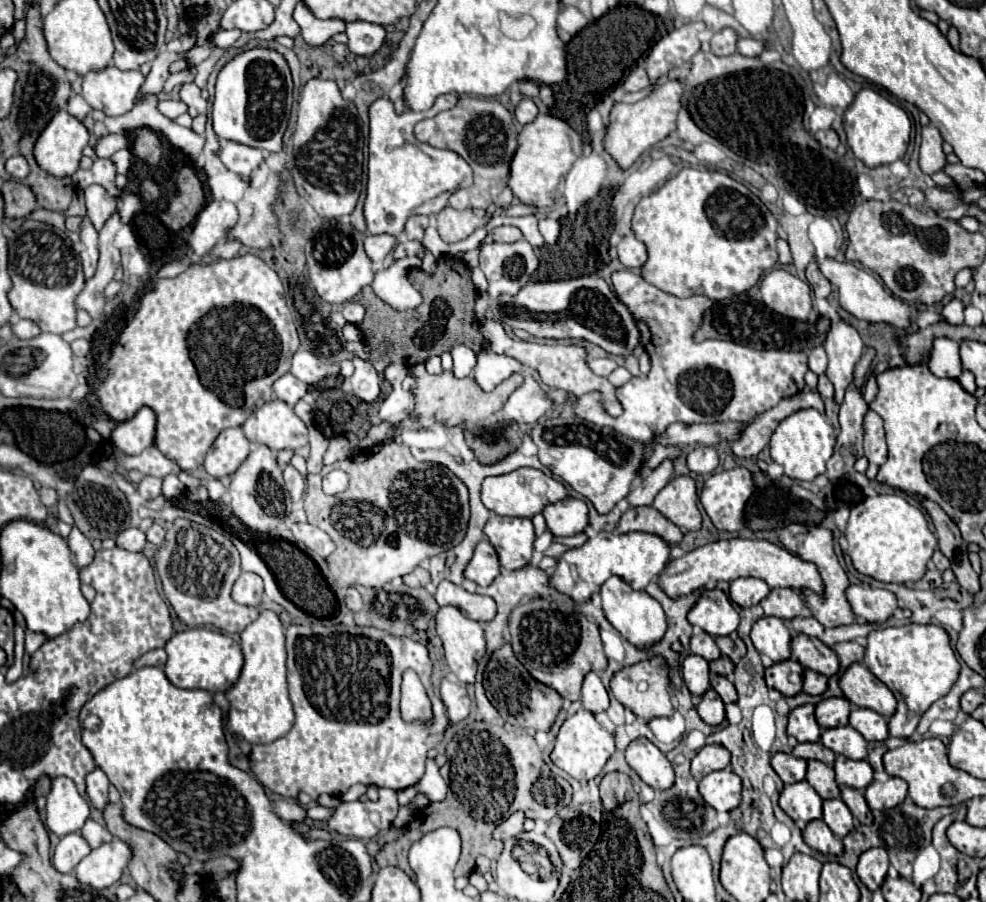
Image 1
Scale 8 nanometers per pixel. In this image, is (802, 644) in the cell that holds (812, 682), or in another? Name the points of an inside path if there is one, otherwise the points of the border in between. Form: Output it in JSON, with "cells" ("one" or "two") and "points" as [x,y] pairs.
{"cells":"two","points":[[804,669],[809,668],[809,670],[819,672],[820,675],[825,675],[826,677],[828,677]]}

